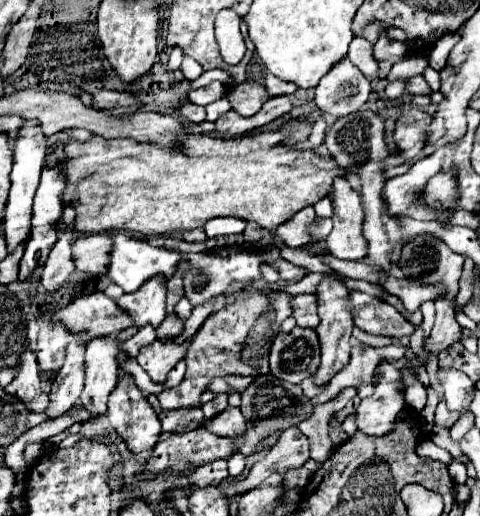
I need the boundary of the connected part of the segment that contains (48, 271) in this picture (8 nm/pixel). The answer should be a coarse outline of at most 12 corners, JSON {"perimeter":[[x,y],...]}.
{"perimeter":[[74,206],[62,212],[64,230],[50,250],[40,278],[46,292],[58,290],[76,268],[72,236]]}

